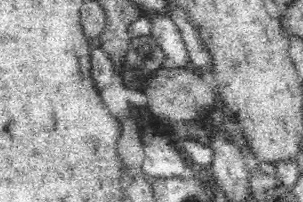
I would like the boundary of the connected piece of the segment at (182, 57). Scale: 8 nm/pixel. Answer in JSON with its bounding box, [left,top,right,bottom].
[148,16,190,70]

